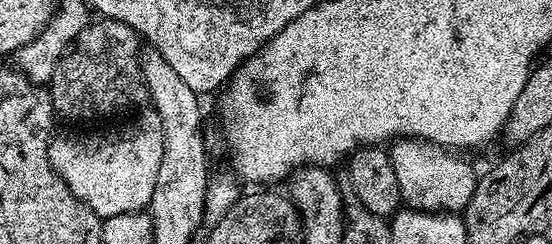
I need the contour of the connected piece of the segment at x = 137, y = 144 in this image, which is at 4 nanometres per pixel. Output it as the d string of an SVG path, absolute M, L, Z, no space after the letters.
M147 111L141 114L140 124L120 128L109 136L57 135L48 145L52 169L98 217L142 212L152 201L154 182L158 182L158 166L164 153L164 135L156 111Z

